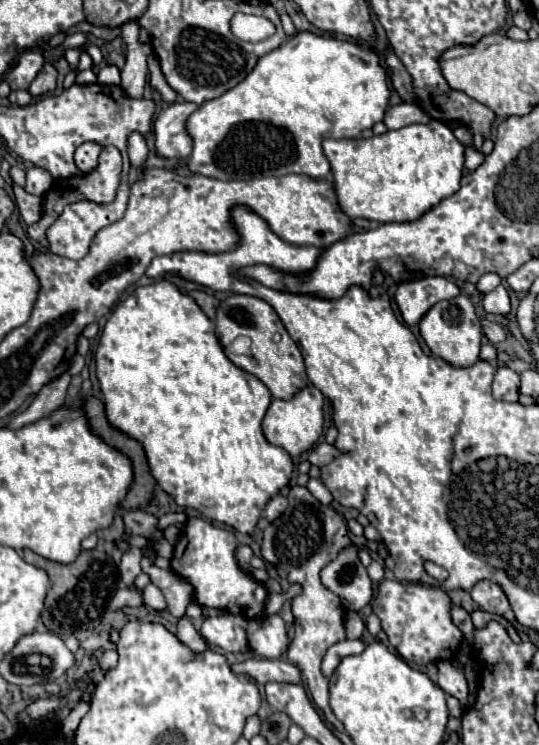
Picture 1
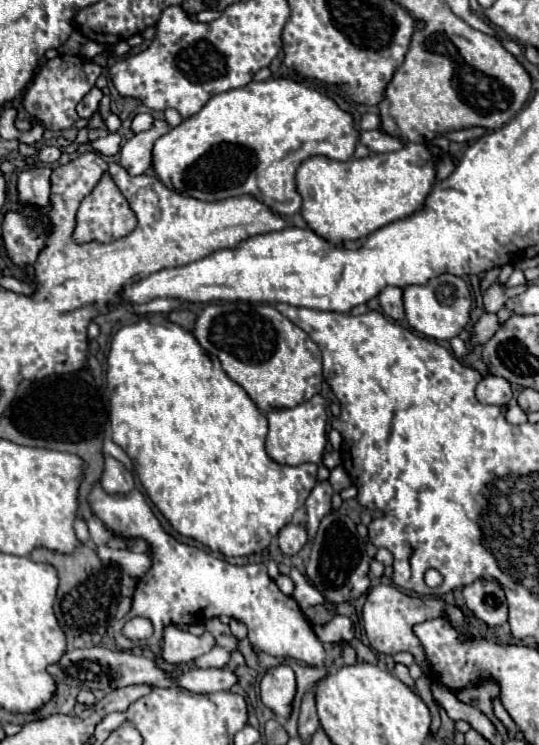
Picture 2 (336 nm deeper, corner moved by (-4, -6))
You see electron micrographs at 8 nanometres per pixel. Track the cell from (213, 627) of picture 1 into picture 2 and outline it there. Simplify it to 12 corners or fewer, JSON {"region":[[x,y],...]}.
{"region":[[169,625],[161,659],[185,665],[215,647],[211,633]]}

